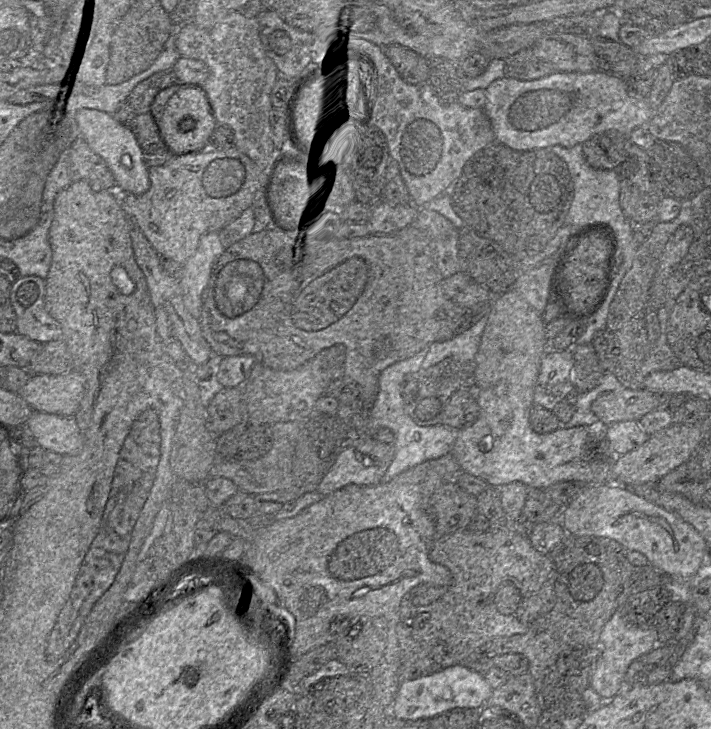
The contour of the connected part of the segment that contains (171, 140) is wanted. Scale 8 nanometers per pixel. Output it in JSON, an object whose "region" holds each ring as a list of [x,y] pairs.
{"region":[[[180,86],[168,100],[163,114],[156,122],[161,139],[175,155],[188,154],[209,148],[216,126],[216,120],[205,91],[194,86]]]}

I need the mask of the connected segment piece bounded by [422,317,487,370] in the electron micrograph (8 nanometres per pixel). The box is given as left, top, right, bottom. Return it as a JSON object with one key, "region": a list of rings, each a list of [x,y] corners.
{"region":[[[483,317],[455,337],[428,345],[422,370],[429,369],[446,358],[474,362],[486,323],[487,317]]]}

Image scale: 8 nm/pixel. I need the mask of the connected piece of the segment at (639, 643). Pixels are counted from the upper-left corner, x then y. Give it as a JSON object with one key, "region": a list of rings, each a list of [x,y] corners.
{"region":[[[620,608],[603,627],[599,643],[602,652],[591,674],[589,687],[601,698],[612,699],[624,689],[624,678],[629,666],[657,647],[658,634],[655,628],[641,629],[629,624]]]}

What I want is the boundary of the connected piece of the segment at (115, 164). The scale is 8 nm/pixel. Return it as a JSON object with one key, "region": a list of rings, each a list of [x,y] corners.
{"region":[[[85,108],[77,117],[79,135],[91,150],[99,155],[109,167],[119,192],[141,195],[150,188],[149,167],[144,161],[144,151],[128,125],[118,121],[113,114]]]}

